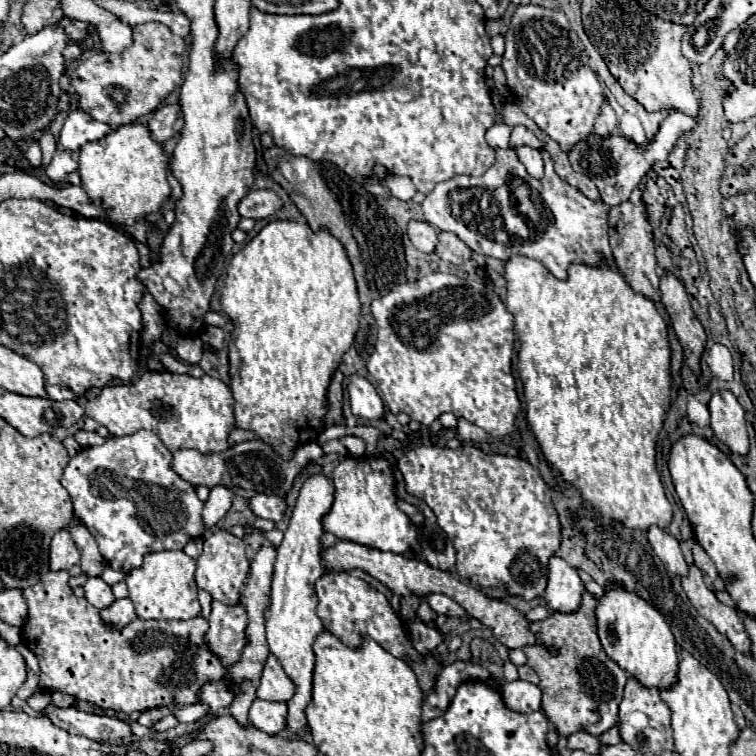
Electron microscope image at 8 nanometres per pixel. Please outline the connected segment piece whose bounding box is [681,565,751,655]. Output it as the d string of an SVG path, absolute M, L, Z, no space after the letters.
M695 565L689 567L689 575L683 577L681 583L683 583L683 589L685 589L691 605L699 611L699 615L703 615L707 621L711 621L715 625L715 629L731 641L735 651L739 651L743 655L751 655L751 639L745 633L745 625L743 625L743 619L739 617L737 609L721 603L715 597L715 593L705 585L701 571Z

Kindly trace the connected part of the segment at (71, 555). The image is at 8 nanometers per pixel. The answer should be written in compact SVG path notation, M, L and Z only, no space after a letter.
M67 529L57 531L49 547L49 567L53 571L59 571L59 569L71 569L77 563L79 563L79 551L75 549L69 531Z

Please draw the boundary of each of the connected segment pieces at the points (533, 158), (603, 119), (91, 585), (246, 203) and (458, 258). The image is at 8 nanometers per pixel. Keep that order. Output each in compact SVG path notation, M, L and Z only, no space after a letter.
M519 147L517 149L517 157L533 177L537 177L537 179L543 177L543 159L541 159L541 153L537 149Z
M603 103L601 113L599 113L597 121L595 121L595 135L607 137L607 135L613 135L615 131L617 131L617 115L611 109L609 103Z
M91 577L83 585L83 589L85 589L85 599L97 609L105 609L115 601L115 597L111 593L111 587L101 577Z
M255 189L255 191L249 191L241 199L239 213L241 213L241 217L267 219L273 213L277 213L281 207L283 207L283 201L275 191L271 191L271 189Z
M439 233L435 253L451 265L463 265L471 259L471 249L455 233Z

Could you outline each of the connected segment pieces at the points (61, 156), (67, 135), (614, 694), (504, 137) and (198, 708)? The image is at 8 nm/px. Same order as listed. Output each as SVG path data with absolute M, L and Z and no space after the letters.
M57 149L55 155L53 155L53 161L45 169L45 173L47 173L49 179L53 179L53 181L59 183L59 181L65 181L67 173L71 173L75 169L77 169L77 161L73 161L71 155L65 149Z
M71 111L63 123L59 141L67 151L79 151L83 143L103 139L111 131L113 127L91 119L91 115L87 115L85 111Z
M583 591L583 599L577 611L551 611L547 619L529 623L531 633L535 633L537 637L537 643L523 647L527 665L533 667L541 679L541 707L547 719L555 725L557 733L563 737L569 737L577 731L601 735L607 729L615 727L617 709L623 699L623 687L629 679L627 671L611 661L599 643L595 607L597 599L589 591Z
M499 123L499 125L493 125L487 129L487 143L495 149L495 147L503 147L507 149L509 147L509 135L511 135L511 127L505 125L505 123Z
M195 703L195 705L179 705L173 709L173 715L181 723L195 723L207 715L207 705L205 703Z

